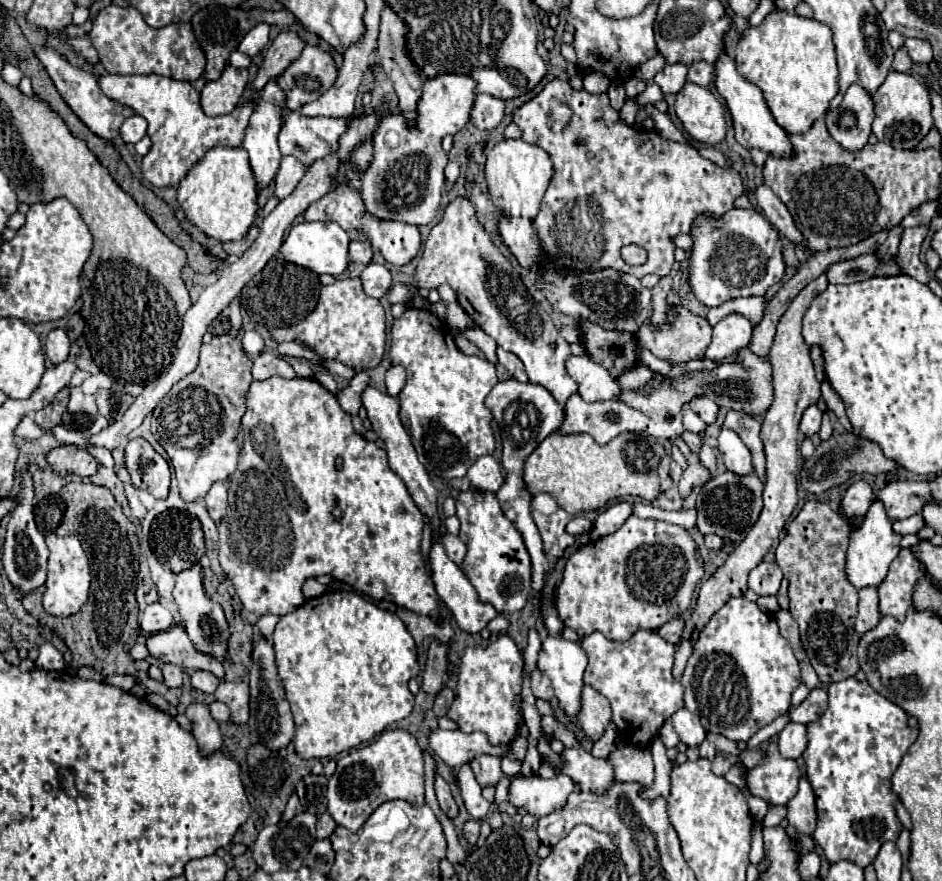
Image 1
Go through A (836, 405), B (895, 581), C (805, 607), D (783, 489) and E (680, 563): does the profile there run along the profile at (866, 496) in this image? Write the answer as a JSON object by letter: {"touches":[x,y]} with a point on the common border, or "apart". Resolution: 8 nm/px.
{"A":"apart","B":"apart","C":{"touches":[844,517]},"D":"apart","E":"apart"}

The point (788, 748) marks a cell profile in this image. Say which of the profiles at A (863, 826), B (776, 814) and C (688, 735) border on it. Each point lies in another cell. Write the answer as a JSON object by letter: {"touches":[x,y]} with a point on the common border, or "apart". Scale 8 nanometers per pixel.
{"A":{"touches":[807,742]},"B":"apart","C":"apart"}

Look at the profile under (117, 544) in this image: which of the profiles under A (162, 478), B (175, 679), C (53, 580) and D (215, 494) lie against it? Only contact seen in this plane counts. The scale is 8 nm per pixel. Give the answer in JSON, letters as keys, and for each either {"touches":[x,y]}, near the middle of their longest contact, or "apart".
{"A":"apart","B":{"touches":[169,686]},"C":{"touches":[90,570]},"D":"apart"}

